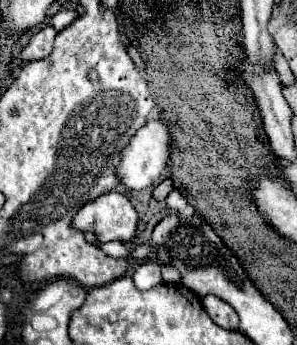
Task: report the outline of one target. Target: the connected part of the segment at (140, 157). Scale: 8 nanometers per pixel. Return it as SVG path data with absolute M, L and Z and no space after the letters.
M150 119L144 127L136 131L130 143L122 149L120 165L116 167L116 177L126 189L134 189L134 191L146 189L162 175L162 171L166 169L168 157L170 157L170 133L166 129L166 123L162 123L160 119Z

